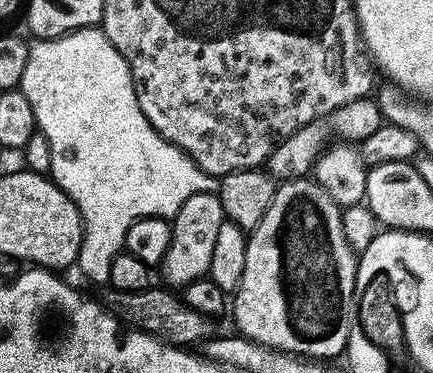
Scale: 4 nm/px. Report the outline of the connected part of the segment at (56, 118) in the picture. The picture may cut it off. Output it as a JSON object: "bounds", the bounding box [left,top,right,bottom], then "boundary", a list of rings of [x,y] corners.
{"bounds":[20,27,220,285],"boundary":[[[101,27],[81,28],[54,40],[38,40],[30,44],[28,66],[20,90],[34,111],[37,131],[46,136],[51,148],[49,175],[68,194],[82,215],[84,231],[78,251],[76,268],[94,284],[109,285],[110,267],[126,243],[126,231],[141,216],[172,218],[192,194],[217,192],[220,184],[215,177],[200,170],[181,148],[159,136],[144,118],[136,98],[134,79],[124,58],[108,42]]]}

